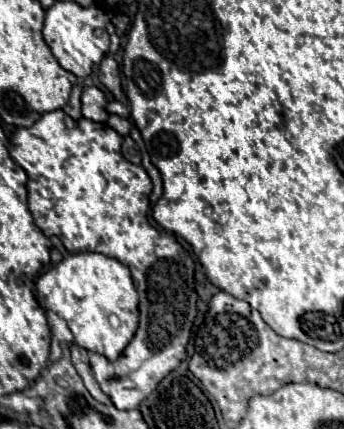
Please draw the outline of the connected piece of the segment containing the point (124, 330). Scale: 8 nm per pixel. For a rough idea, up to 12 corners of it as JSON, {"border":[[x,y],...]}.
{"border":[[67,253],[37,279],[75,343],[115,361],[137,329],[129,269]]}

